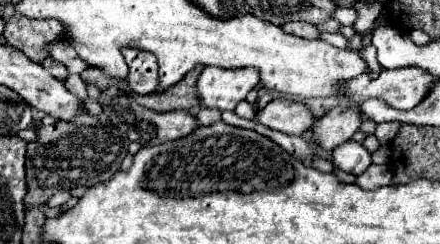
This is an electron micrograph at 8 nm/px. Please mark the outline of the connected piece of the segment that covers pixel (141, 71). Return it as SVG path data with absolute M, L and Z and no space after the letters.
M128 49L124 53L124 59L130 67L130 77L128 77L130 87L140 95L156 91L156 83L158 83L156 57L140 49Z

